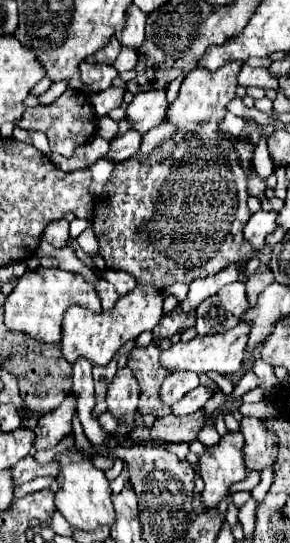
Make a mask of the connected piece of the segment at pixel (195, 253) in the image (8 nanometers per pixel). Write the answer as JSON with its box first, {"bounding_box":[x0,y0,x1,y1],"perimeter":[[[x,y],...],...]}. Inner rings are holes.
{"bounding_box":[92,63,256,291],"perimeter":[[[228,63],[228,67],[220,67],[220,71],[200,71],[200,69],[194,69],[190,71],[184,81],[182,81],[182,87],[178,91],[178,97],[174,103],[168,105],[168,111],[166,111],[166,121],[170,121],[172,125],[176,125],[176,131],[170,139],[162,141],[162,145],[158,149],[154,149],[150,155],[142,155],[137,153],[130,159],[118,163],[102,191],[102,195],[96,199],[96,201],[106,201],[106,211],[96,211],[94,213],[94,219],[92,219],[92,229],[94,229],[94,235],[100,243],[100,251],[102,251],[102,257],[108,265],[108,269],[116,269],[116,271],[128,271],[132,277],[136,277],[136,281],[140,285],[154,285],[158,291],[174,285],[174,283],[186,283],[190,285],[194,279],[200,279],[200,277],[208,277],[208,275],[216,275],[218,271],[226,269],[228,265],[238,265],[238,263],[248,263],[252,257],[256,257],[256,249],[244,239],[242,235],[242,229],[244,225],[248,223],[250,219],[250,209],[246,205],[246,199],[248,199],[248,191],[246,191],[246,173],[240,165],[240,157],[234,149],[234,135],[230,133],[224,133],[220,131],[220,123],[222,119],[226,117],[228,113],[228,103],[236,97],[236,75],[240,73],[240,67],[236,67],[236,63]]]}

